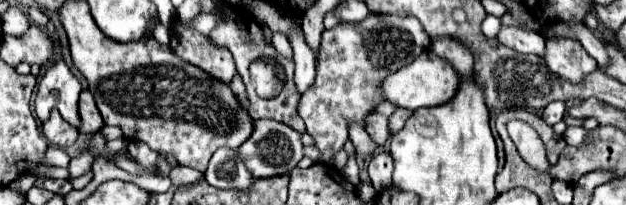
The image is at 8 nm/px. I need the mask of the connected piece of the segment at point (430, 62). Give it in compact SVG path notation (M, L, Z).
M424 51L410 65L404 65L396 73L388 75L380 87L382 87L382 97L386 101L394 103L396 107L414 111L418 107L434 107L450 101L458 89L458 83L460 83L460 77L450 63L440 59L434 51Z

